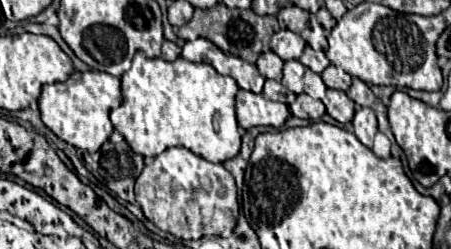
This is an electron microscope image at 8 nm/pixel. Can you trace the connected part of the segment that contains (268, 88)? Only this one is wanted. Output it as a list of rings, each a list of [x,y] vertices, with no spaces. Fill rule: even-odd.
[[[266,80],[263,87],[263,95],[271,101],[279,101],[290,105],[293,101],[288,101],[288,90],[275,80]]]

